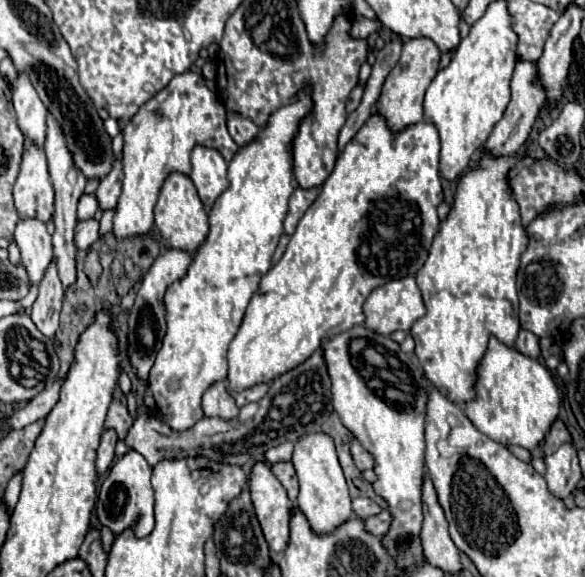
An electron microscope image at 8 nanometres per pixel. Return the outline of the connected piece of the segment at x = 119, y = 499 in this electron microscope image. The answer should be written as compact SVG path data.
M127 451L103 479L97 499L97 519L103 527L111 529L117 537L125 529L133 529L135 537L147 537L153 531L153 489L151 489L151 467L137 451Z

